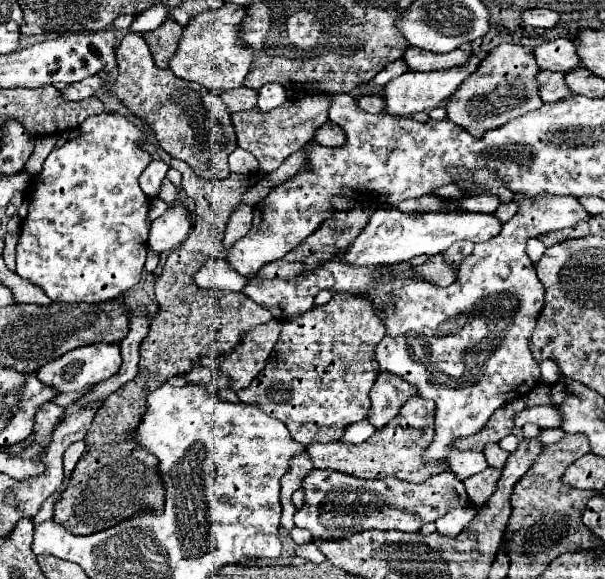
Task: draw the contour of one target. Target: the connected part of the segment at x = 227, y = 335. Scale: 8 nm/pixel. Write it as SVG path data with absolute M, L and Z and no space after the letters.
M172 158L171 167L181 173L182 189L186 195L196 199L194 229L186 241L168 255L164 263L164 275L156 279L156 289L168 289L162 295L162 311L156 311L150 323L150 331L140 345L140 371L136 379L110 395L98 409L84 439L88 447L54 509L54 521L62 523L72 535L92 535L96 531L114 527L114 523L130 519L130 515L138 515L140 511L152 511L156 515L162 513L164 483L158 471L158 459L154 459L150 451L142 451L134 437L142 421L142 411L146 411L146 395L158 389L158 385L166 383L170 377L186 375L190 383L212 391L214 399L240 403L238 395L228 387L230 379L222 371L192 369L192 361L204 357L212 349L232 351L244 331L272 319L270 311L246 295L216 295L216 291L206 291L194 285L194 275L198 269L204 263L222 257L220 253L224 251L224 227L232 211L244 205L244 193L260 181L260 175L244 177L232 173L222 181L212 181L194 175L184 161Z

